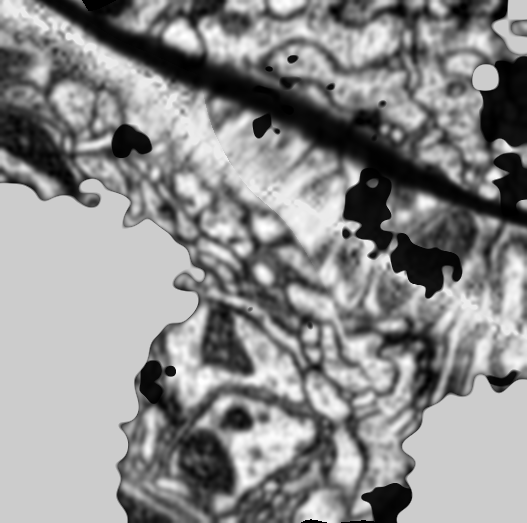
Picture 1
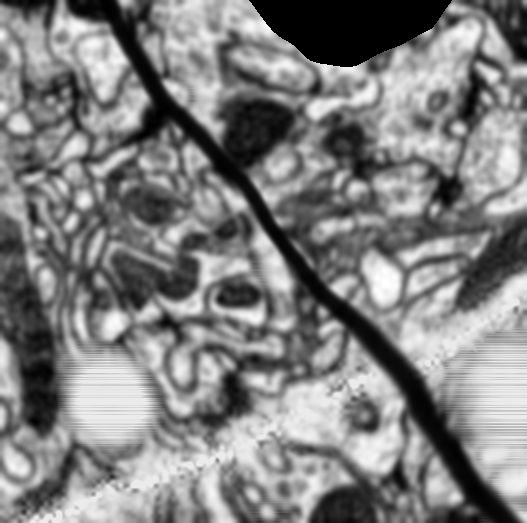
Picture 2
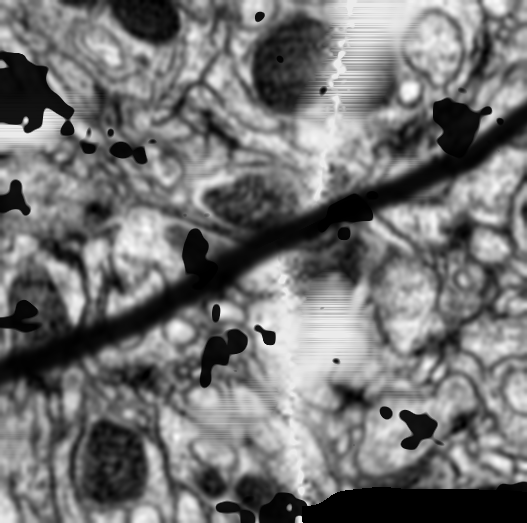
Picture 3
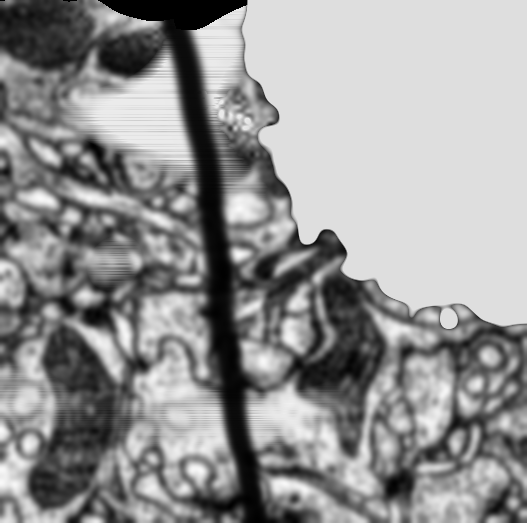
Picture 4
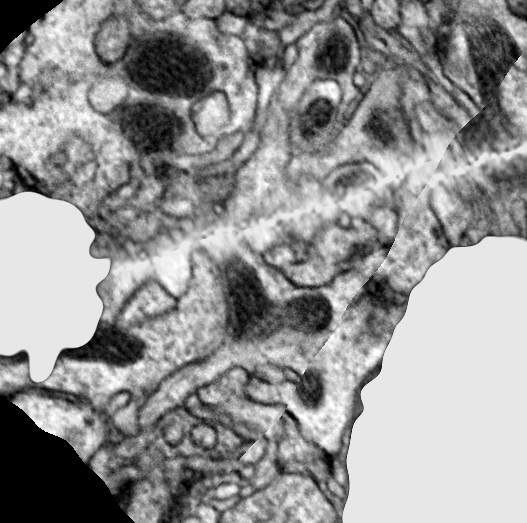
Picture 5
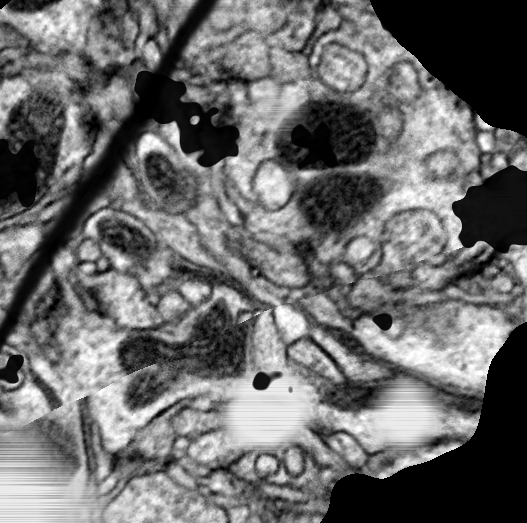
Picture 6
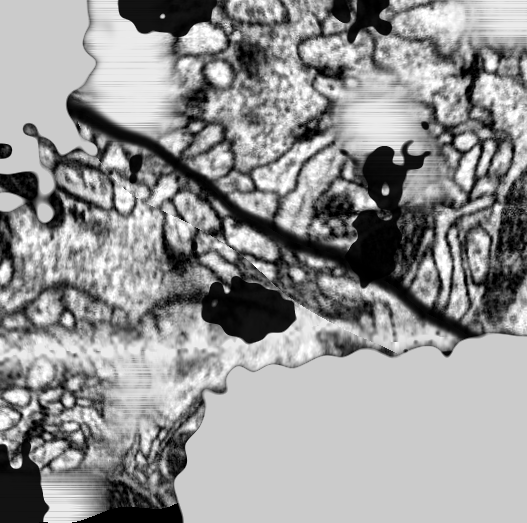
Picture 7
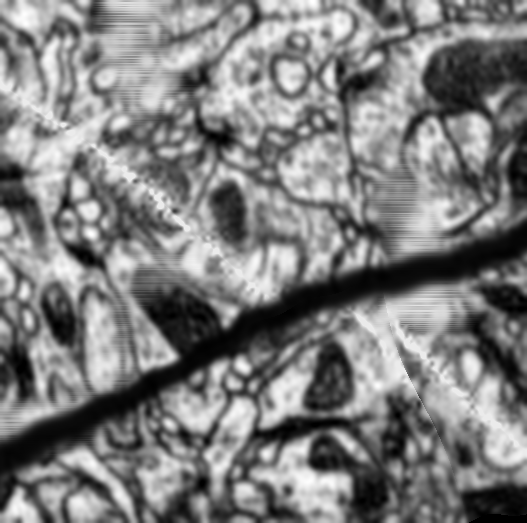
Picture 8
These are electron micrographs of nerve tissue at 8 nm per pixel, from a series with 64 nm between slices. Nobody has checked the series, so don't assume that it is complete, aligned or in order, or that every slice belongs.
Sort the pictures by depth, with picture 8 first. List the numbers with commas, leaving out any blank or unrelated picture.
8, 1, 7, 2, 5, 6, 4, 3

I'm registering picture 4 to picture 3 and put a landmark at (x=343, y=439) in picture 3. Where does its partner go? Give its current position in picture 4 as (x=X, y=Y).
(x=396, y=517)

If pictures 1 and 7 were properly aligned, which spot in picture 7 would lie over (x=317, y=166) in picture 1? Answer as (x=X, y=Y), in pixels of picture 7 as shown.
(x=240, y=185)

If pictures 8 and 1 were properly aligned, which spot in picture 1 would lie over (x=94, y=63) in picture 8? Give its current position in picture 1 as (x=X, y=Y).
(x=467, y=72)

